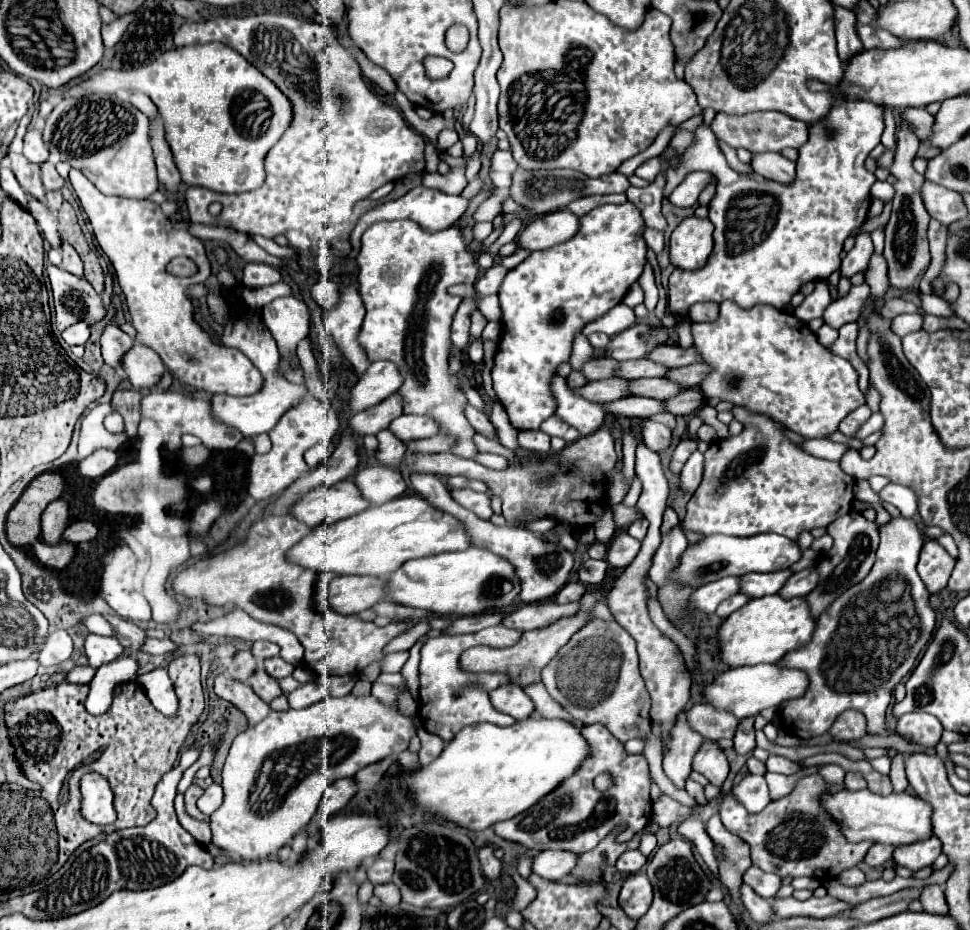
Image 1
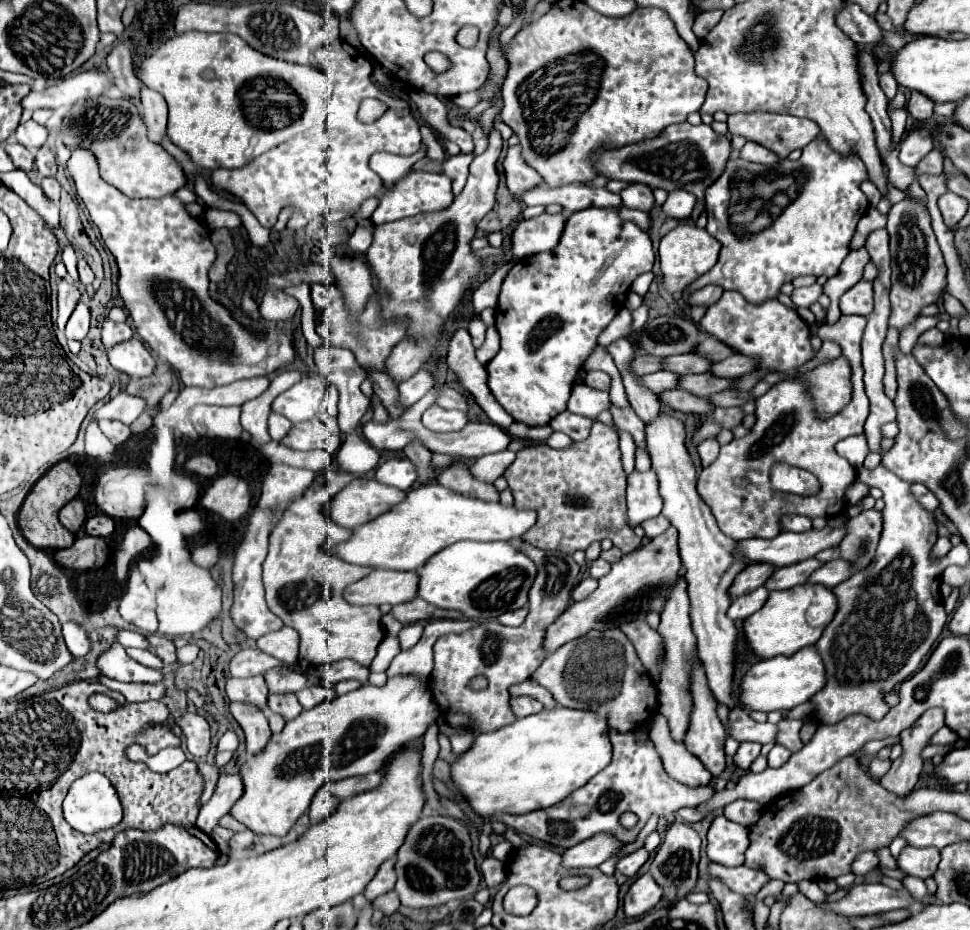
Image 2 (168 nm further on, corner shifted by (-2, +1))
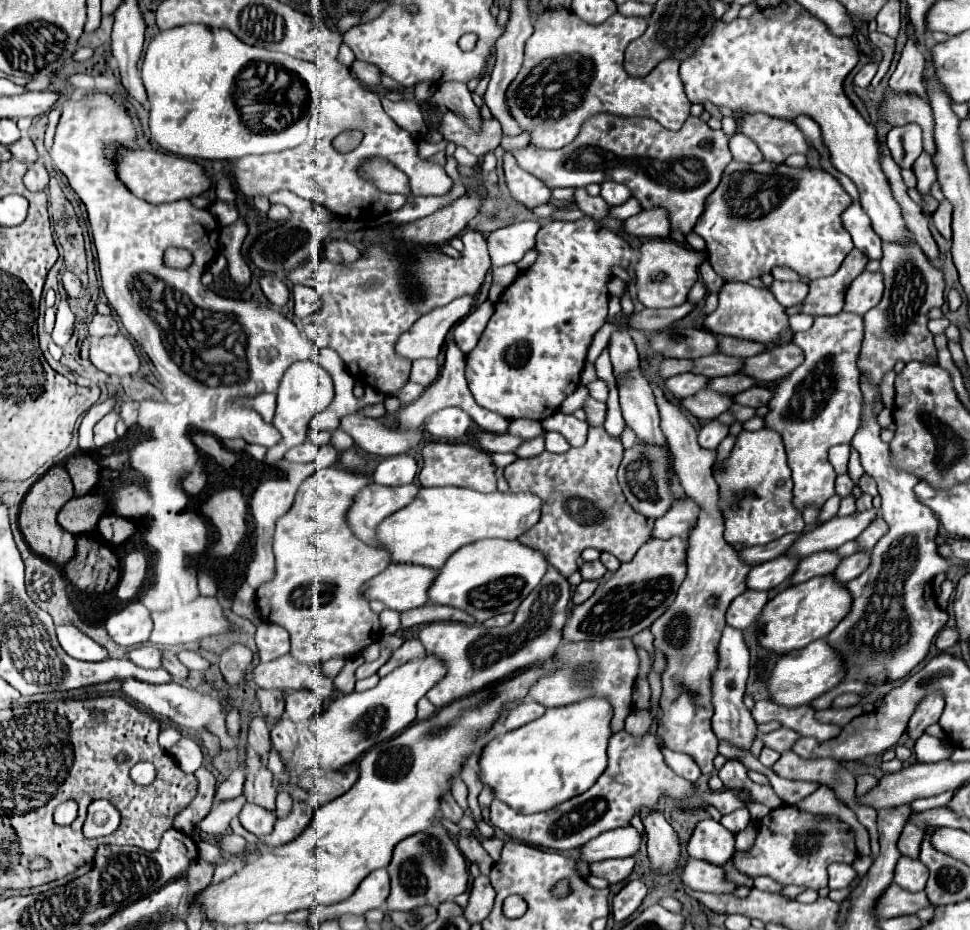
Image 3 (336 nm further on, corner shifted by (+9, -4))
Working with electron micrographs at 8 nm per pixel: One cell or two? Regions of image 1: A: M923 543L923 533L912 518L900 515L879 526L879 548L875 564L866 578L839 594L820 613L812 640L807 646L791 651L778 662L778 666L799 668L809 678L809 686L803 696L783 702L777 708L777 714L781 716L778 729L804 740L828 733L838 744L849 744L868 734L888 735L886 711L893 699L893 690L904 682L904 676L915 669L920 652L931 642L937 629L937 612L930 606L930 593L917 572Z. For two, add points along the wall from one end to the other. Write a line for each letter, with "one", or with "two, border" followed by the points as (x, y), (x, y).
A: two, border (828, 732), (831, 724), (843, 711), (853, 708), (865, 718), (868, 733)

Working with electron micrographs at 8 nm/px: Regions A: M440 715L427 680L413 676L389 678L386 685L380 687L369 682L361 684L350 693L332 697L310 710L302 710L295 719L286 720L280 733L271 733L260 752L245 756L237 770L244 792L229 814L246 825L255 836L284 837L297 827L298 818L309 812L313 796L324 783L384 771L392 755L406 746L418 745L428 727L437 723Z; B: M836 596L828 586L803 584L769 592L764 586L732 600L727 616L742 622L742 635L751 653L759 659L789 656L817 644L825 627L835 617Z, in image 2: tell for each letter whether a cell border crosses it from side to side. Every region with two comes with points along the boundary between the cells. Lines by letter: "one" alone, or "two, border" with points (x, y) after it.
A: one
B: two, border (769, 592), (761, 607), (742, 620)

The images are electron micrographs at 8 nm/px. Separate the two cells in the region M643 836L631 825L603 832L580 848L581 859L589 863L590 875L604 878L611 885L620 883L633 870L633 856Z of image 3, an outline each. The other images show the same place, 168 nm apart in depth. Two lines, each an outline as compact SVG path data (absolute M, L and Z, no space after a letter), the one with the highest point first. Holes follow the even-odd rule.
M631 825L603 832L580 848L581 859L591 863L633 857L639 851L643 836Z
M633 857L607 859L589 863L590 875L604 878L611 885L626 880L631 874L633 867Z

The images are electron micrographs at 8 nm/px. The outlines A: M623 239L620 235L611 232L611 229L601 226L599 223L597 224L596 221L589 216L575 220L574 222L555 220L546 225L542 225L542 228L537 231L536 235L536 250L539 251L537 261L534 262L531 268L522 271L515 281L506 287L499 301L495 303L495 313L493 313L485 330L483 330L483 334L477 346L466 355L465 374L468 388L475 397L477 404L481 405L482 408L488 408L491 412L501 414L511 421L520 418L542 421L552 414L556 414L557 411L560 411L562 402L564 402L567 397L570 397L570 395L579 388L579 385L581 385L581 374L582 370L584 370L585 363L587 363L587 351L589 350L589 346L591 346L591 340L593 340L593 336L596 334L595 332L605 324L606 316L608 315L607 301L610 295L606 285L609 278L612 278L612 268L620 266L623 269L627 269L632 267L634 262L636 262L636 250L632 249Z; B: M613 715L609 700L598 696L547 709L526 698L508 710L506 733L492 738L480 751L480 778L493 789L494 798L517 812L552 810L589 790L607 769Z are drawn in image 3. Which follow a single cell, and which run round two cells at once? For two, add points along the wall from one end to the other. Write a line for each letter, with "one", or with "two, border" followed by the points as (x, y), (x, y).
A: one
B: two, border (546, 709), (535, 719), (506, 732)

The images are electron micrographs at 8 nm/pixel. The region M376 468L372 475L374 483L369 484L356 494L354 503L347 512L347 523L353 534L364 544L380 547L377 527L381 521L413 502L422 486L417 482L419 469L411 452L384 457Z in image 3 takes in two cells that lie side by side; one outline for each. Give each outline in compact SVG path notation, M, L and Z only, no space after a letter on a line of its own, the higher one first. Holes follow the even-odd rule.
M412 453L384 457L372 475L381 486L403 486L417 482L418 464Z
M414 482L403 486L381 486L371 483L355 496L347 512L347 523L364 544L380 547L377 527L390 514L413 502L422 486Z

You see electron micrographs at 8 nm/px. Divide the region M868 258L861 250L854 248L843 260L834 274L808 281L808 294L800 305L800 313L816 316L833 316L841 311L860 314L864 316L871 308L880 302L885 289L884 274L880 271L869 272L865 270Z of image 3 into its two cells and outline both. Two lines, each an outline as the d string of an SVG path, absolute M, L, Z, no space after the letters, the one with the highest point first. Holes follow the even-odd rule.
M854 248L834 274L808 281L808 294L800 305L800 313L816 316L833 316L844 311L846 290L861 272L868 258Z
M880 271L861 272L846 290L844 311L864 316L880 302L884 289L884 274Z

